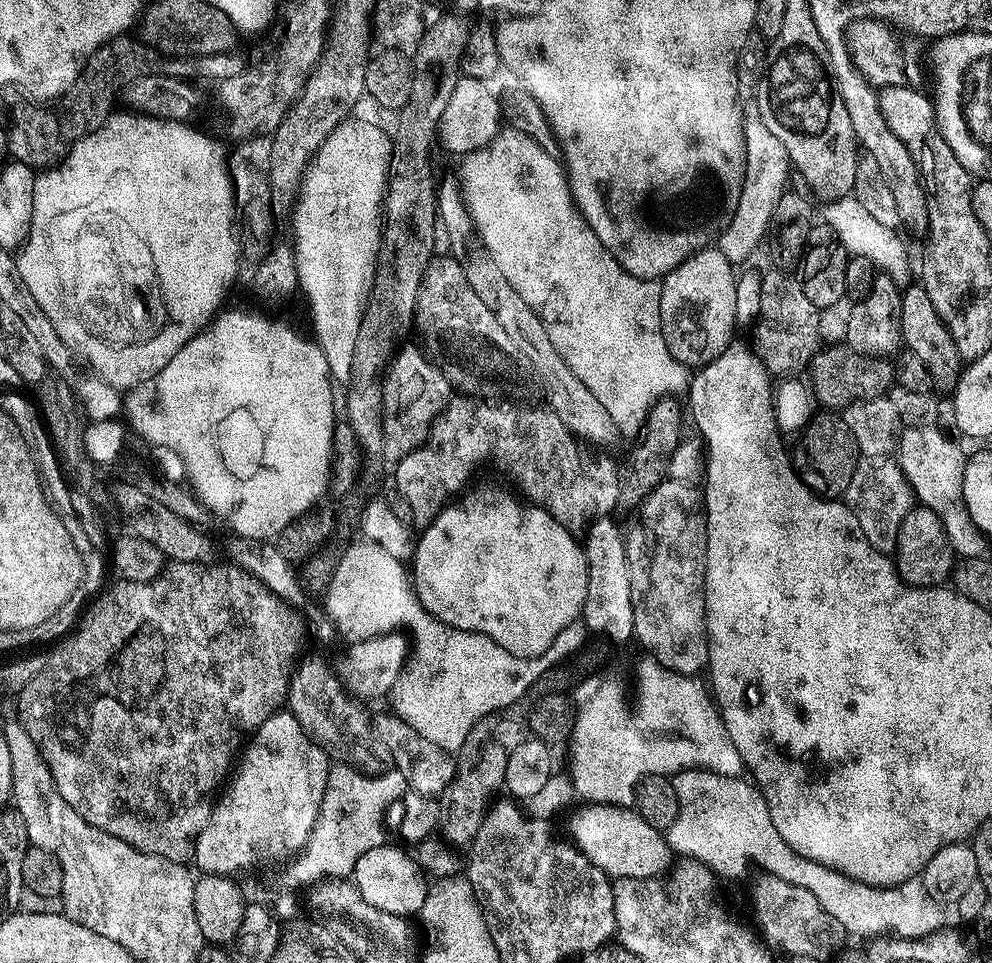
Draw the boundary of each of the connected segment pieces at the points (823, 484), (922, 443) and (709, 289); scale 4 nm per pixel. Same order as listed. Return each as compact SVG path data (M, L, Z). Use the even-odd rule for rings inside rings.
M832 410L817 411L799 433L798 439L800 441L796 444L796 452L794 448L791 457L792 466L803 484L818 496L843 497L844 491L850 486L850 478L854 478L858 459L854 434L850 434L843 415Z
M936 426L924 429L904 428L898 441L898 467L911 488L913 497L923 507L932 510L944 523L948 543L956 540L960 548L968 548L968 544L972 544L974 525L968 518L968 508L964 505L962 494L966 452L939 430Z
M716 246L704 248L701 252L693 252L686 262L682 262L674 270L667 272L659 281L661 286L661 332L665 336L666 346L670 354L678 362L696 370L701 366L717 360L724 352L729 351L732 331L736 328L736 277L734 265Z

